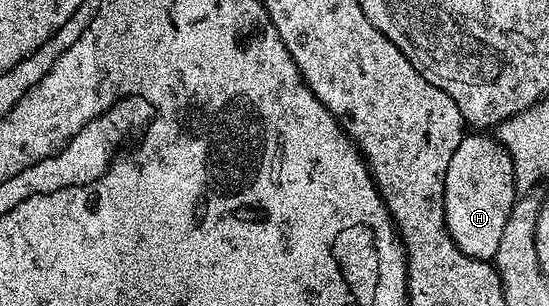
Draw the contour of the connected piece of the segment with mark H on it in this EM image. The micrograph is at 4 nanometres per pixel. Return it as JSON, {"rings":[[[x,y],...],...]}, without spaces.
{"rings":[[[465,133],[462,144],[454,148],[450,168],[446,168],[444,207],[446,228],[454,244],[458,244],[466,256],[492,260],[498,252],[498,243],[506,229],[506,220],[510,220],[518,191],[510,152],[506,152],[499,137],[492,135],[491,138],[488,134],[491,133]]]}

